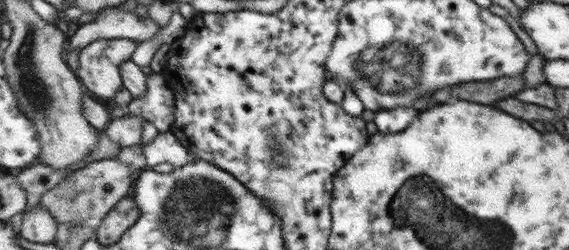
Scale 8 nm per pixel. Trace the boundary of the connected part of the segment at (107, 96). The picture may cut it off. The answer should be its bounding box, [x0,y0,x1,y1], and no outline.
[76,38,138,105]

